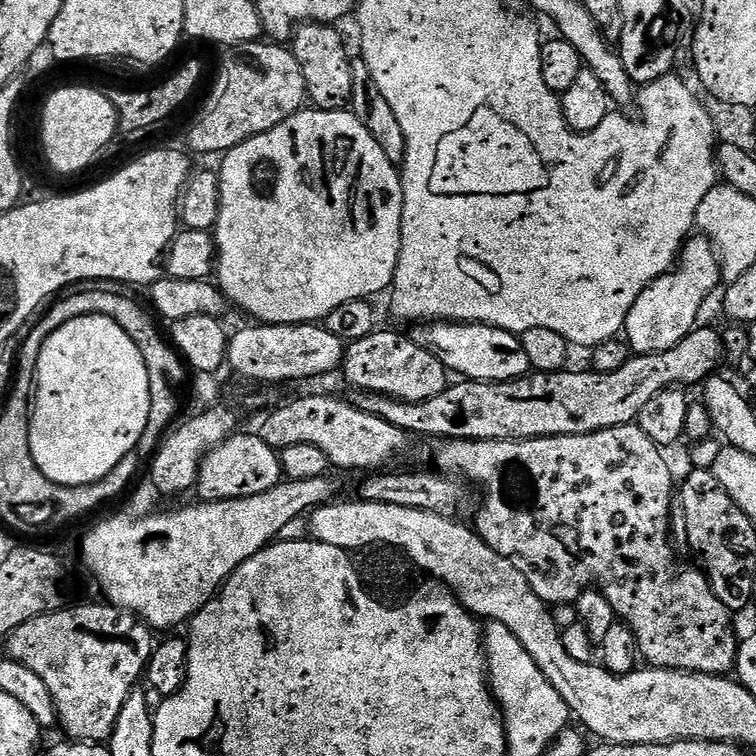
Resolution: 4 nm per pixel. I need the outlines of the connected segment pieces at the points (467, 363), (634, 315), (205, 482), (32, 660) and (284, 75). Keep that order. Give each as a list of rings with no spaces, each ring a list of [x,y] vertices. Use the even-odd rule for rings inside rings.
[[[437,320],[435,322],[420,322],[416,328],[410,332],[412,339],[422,350],[430,350],[440,361],[449,373],[466,380],[477,380],[478,382],[510,382],[511,380],[521,380],[523,376],[529,375],[533,371],[530,366],[530,358],[526,355],[526,349],[522,346],[520,336],[510,330],[495,328],[489,324],[457,324],[450,320]]]
[[[696,234],[680,250],[678,266],[659,276],[649,288],[638,294],[638,302],[630,306],[623,335],[635,355],[649,356],[670,350],[682,343],[698,326],[696,320],[708,295],[722,284],[721,261],[715,245],[703,234]]]
[[[233,434],[228,440],[222,441],[203,459],[200,476],[195,484],[195,491],[200,492],[201,501],[250,498],[280,484],[282,469],[279,451],[271,448],[259,434],[240,435]]]
[[[99,602],[100,604],[80,604],[77,608],[73,606],[65,606],[59,612],[43,612],[38,618],[34,618],[30,622],[26,622],[13,632],[11,640],[6,645],[7,655],[14,660],[23,660],[25,666],[30,670],[34,670],[34,674],[38,674],[38,678],[42,678],[42,682],[46,682],[46,690],[50,690],[50,694],[56,703],[56,717],[59,727],[64,727],[64,732],[69,741],[72,742],[87,742],[90,744],[98,744],[101,742],[111,741],[112,731],[118,722],[119,715],[122,714],[122,708],[126,706],[126,700],[132,691],[137,687],[136,684],[141,683],[142,677],[145,675],[148,667],[148,659],[152,656],[154,647],[153,629],[149,628],[135,612],[128,612],[125,608],[116,608],[113,604],[107,602]]]
[[[253,42],[229,47],[225,52],[228,53],[220,60],[220,73],[212,84],[212,96],[216,100],[206,101],[196,121],[188,128],[188,144],[200,156],[208,156],[211,152],[229,152],[234,146],[258,134],[274,130],[274,126],[301,111],[308,100],[306,78],[302,78],[302,66],[298,66],[298,58],[294,58],[291,47],[280,42]]]

